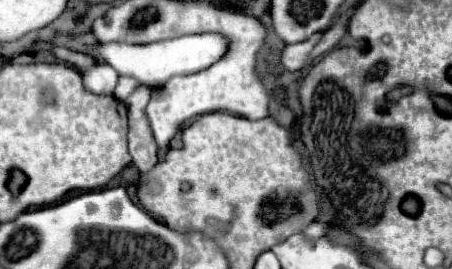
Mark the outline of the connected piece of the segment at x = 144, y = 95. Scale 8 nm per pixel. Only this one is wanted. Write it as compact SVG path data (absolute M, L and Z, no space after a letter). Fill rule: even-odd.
M139 86L139 88L125 100L127 110L129 110L129 154L131 154L131 158L133 158L133 164L139 168L139 172L141 172L141 168L145 168L145 172L141 172L141 174L147 174L147 172L159 162L159 160L157 160L157 144L155 144L153 132L151 132L151 126L149 126L149 118L147 118L147 114L145 114L145 108L147 108L147 104L149 104L149 98L151 98L149 88L147 88L147 86Z

